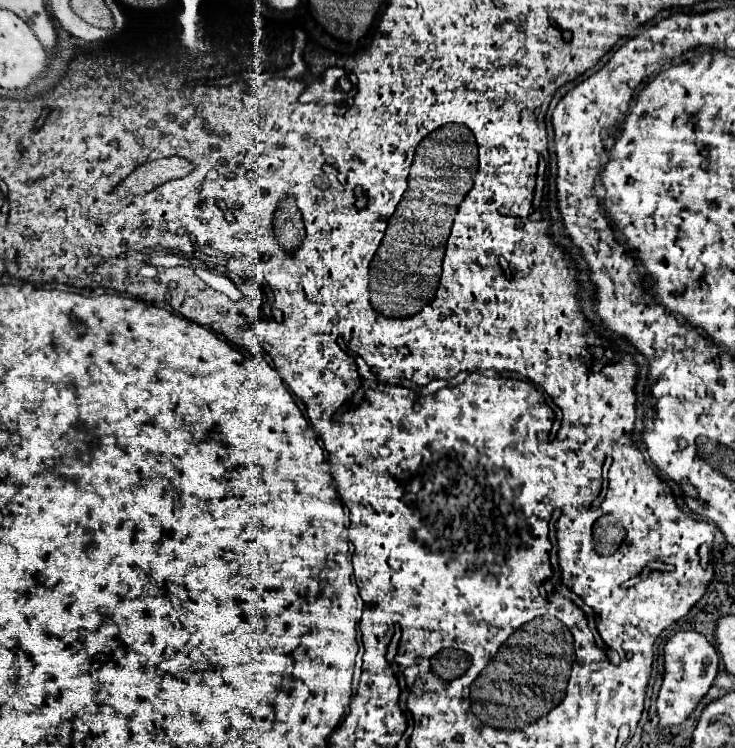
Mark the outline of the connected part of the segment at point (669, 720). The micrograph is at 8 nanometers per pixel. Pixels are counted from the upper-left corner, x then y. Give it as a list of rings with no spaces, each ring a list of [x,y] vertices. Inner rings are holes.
[[[696,631],[676,633],[664,645],[664,674],[662,687],[656,699],[658,707],[658,727],[672,727],[680,725],[700,703],[700,699],[708,693],[714,677],[718,671],[718,653],[712,643],[708,643]]]

